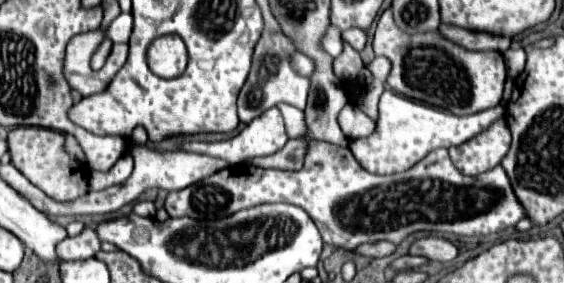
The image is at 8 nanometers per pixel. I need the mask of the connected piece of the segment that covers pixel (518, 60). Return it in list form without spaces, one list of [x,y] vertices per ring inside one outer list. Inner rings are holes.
[[[508,50],[504,54],[506,62],[508,62],[508,76],[510,78],[516,78],[522,70],[524,70],[524,64],[526,64],[526,52],[524,50]],[[512,72],[512,74],[510,74]]]

